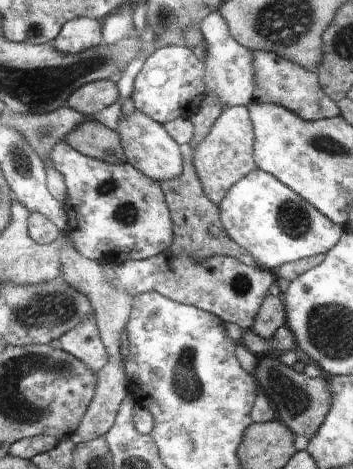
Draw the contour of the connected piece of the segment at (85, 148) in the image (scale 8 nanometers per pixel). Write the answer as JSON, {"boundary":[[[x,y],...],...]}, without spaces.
{"boundary":[[[85,120],[66,138],[67,144],[83,154],[94,159],[115,164],[117,158],[123,156],[119,134],[97,120]]]}

